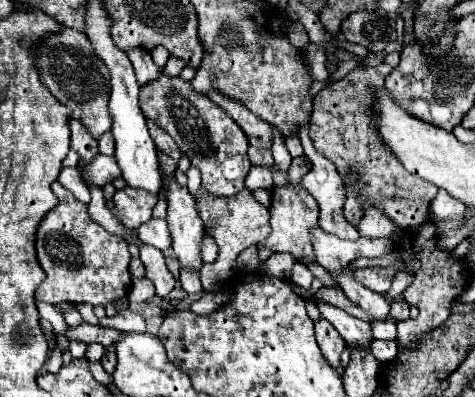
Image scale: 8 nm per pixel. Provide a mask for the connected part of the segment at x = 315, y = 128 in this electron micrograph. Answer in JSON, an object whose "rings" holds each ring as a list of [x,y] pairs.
{"rings":[[[383,62],[377,68],[357,68],[349,72],[343,80],[329,84],[325,90],[321,90],[313,98],[313,114],[309,122],[309,136],[315,144],[315,148],[327,156],[331,162],[335,162],[341,176],[345,176],[347,168],[353,166],[359,172],[359,182],[365,182],[365,190],[361,194],[347,192],[347,204],[345,204],[345,218],[351,224],[359,224],[359,216],[363,210],[363,204],[375,204],[385,210],[385,214],[399,226],[409,228],[425,222],[425,214],[429,210],[429,202],[437,196],[435,184],[427,184],[427,180],[419,180],[417,176],[411,176],[405,172],[405,168],[399,164],[399,160],[385,148],[385,144],[379,140],[373,122],[373,92],[371,86],[379,88],[385,82],[385,76],[393,68]]]}

